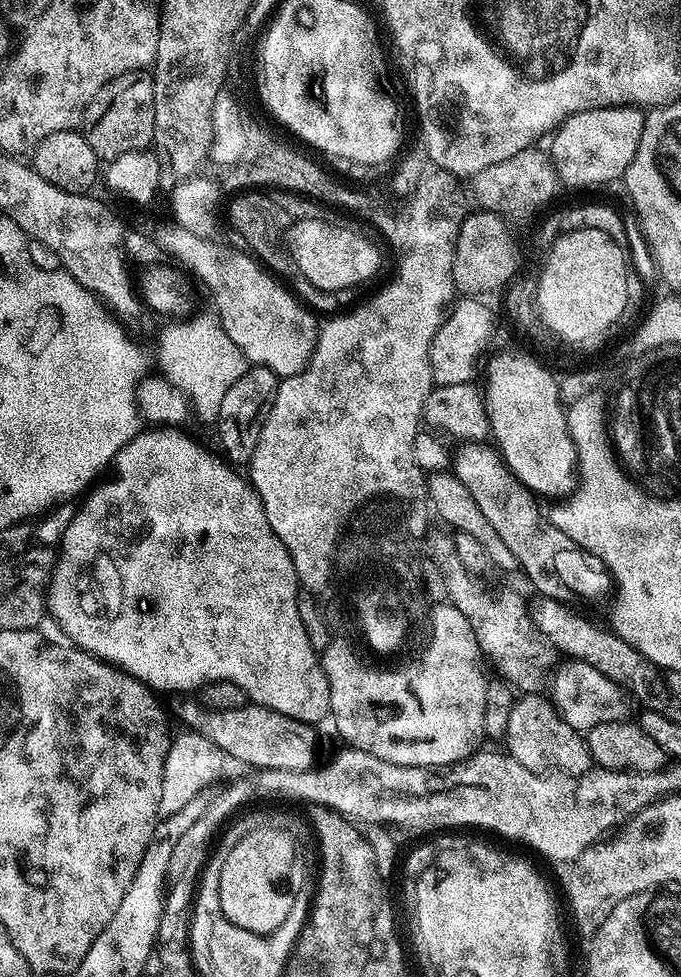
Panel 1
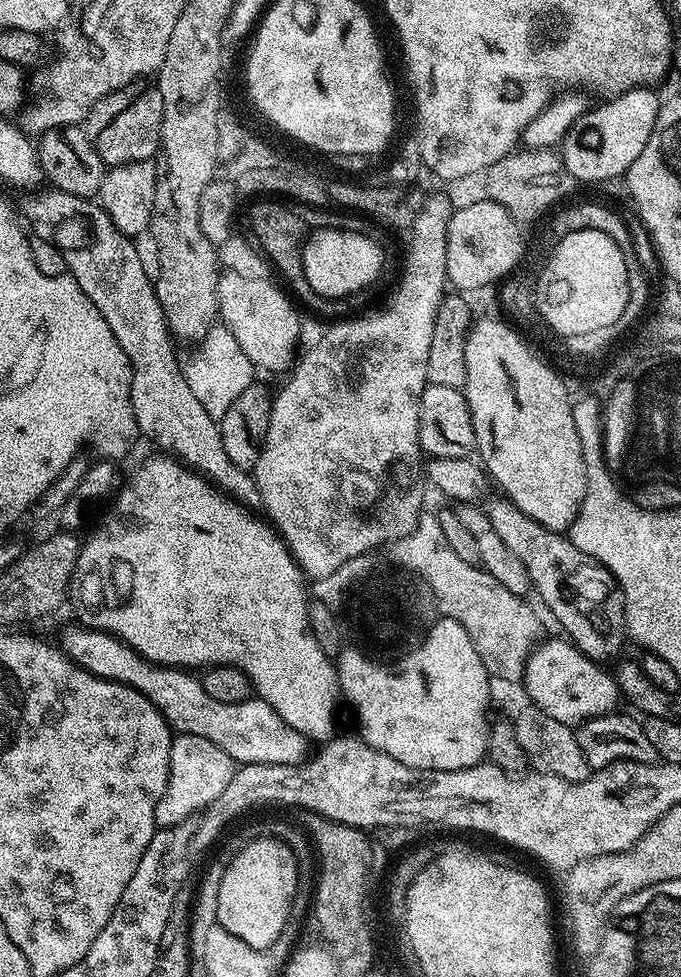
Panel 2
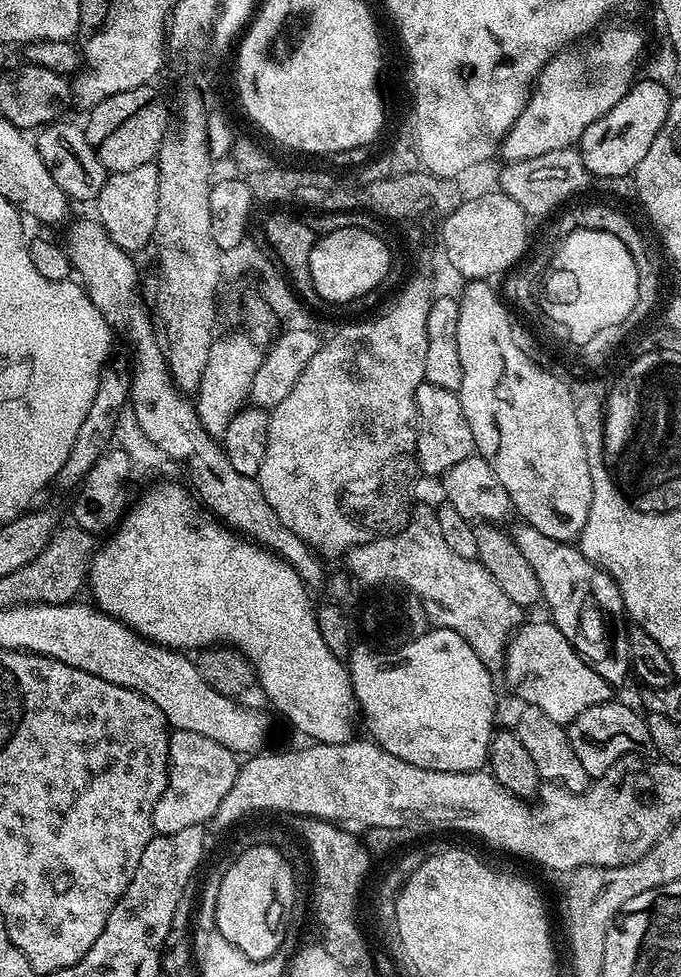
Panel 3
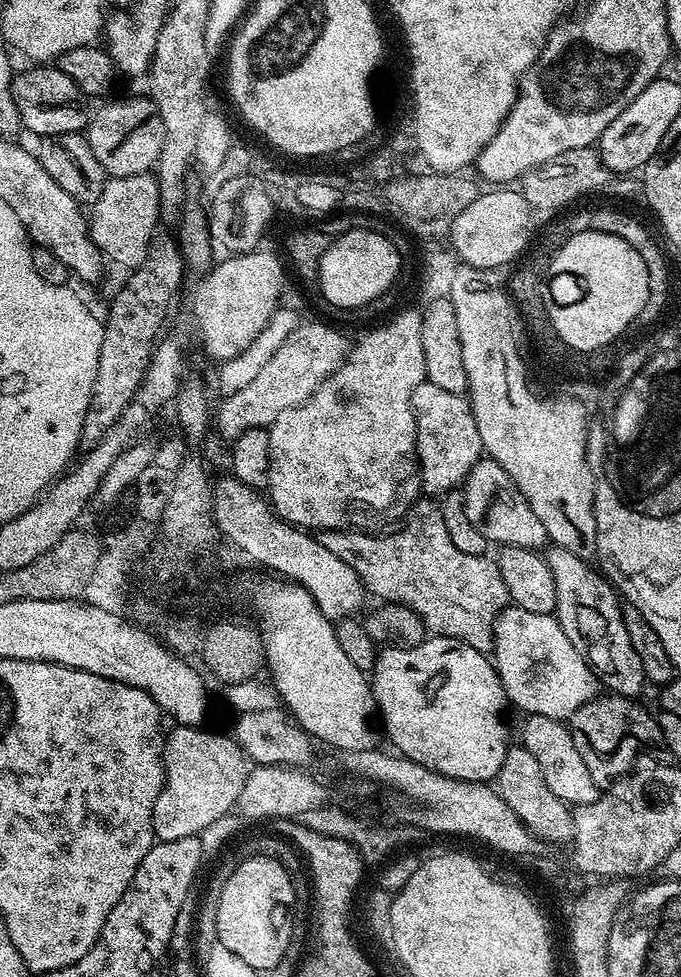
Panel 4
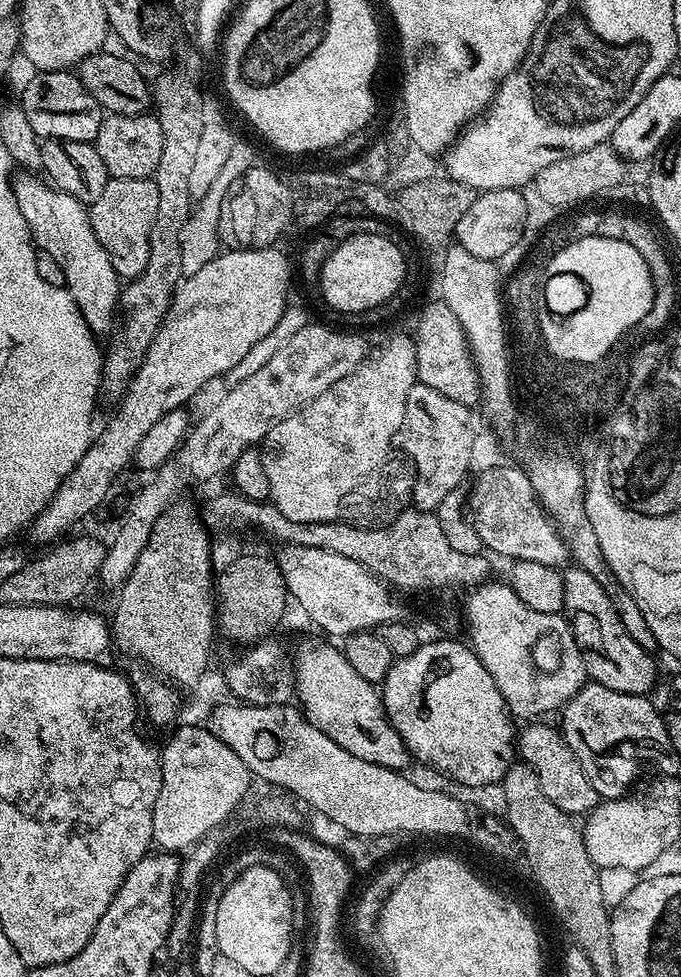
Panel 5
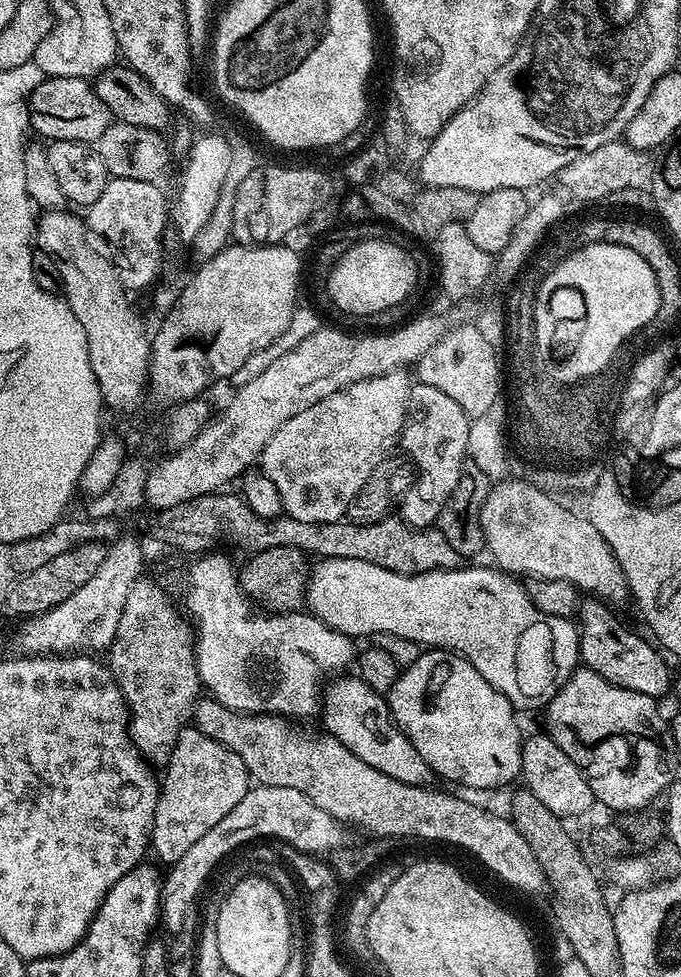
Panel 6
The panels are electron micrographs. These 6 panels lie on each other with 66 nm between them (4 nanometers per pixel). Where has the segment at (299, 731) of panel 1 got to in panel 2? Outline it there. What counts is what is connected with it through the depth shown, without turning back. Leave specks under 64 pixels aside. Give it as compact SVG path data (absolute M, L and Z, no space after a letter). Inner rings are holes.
M75 626L68 628L58 639L60 651L65 652L82 670L98 678L113 680L138 690L164 715L168 727L180 734L194 734L214 742L237 765L242 764L298 764L309 755L309 741L290 726L265 700L253 698L246 702L218 702L210 698L202 682L191 671L182 668L166 668L151 664L145 656L139 656L128 644L97 628Z

